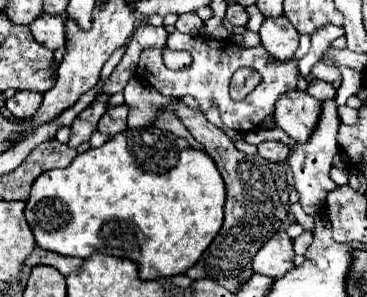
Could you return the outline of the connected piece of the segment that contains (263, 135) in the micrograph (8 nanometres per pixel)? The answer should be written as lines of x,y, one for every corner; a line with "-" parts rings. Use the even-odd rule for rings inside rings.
325,99
321,101
321,115
319,115
319,123
313,131
313,135
309,137
307,143
297,143
295,139
291,139
283,129
256,129
244,134
244,140
253,145
258,145
263,141
277,141
285,143
289,147
289,157
287,163
293,171
295,177
295,189
299,193
299,203
303,205
303,211
309,215
315,215
321,207
323,207
323,197
327,195
327,191
331,191
335,187
335,183
329,179
329,169
333,163
333,157
337,153
337,131
339,131
339,117
337,117
337,105
335,99

